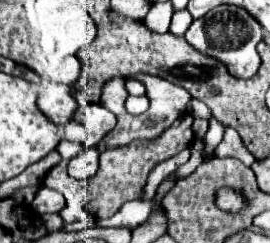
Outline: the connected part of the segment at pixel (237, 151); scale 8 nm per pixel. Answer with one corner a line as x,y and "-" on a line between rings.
226,128
224,140
218,146
218,154
220,154
220,158
238,158
242,164
252,166
252,154
244,148
244,144
234,128

